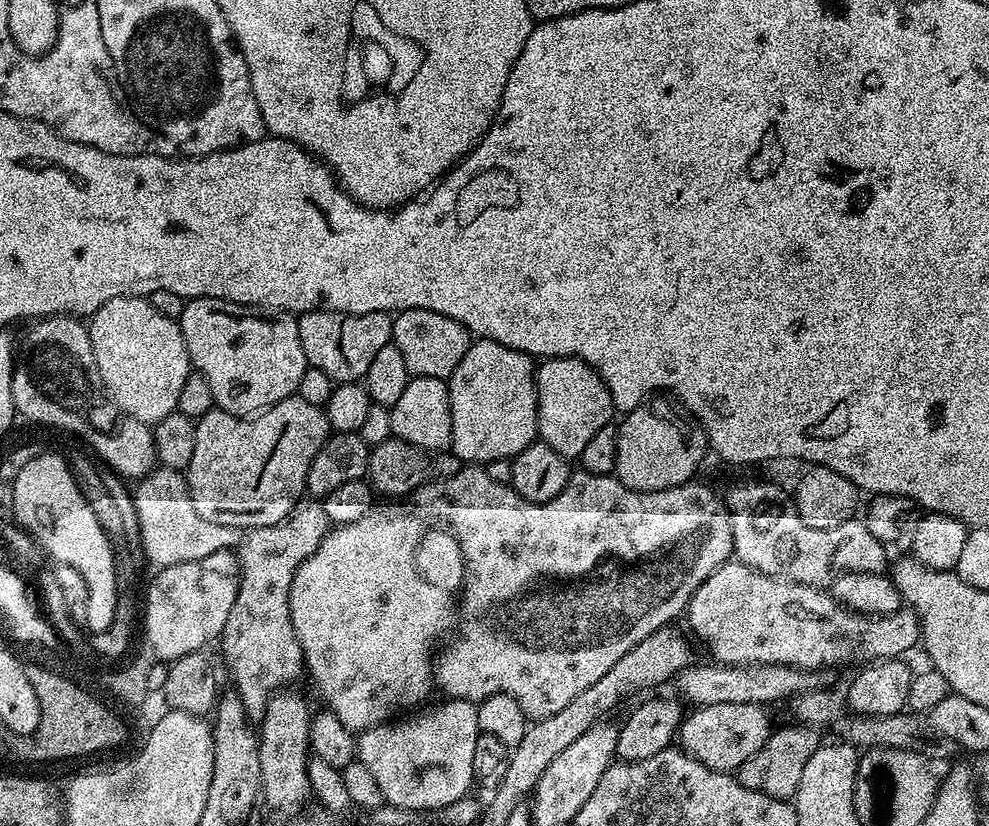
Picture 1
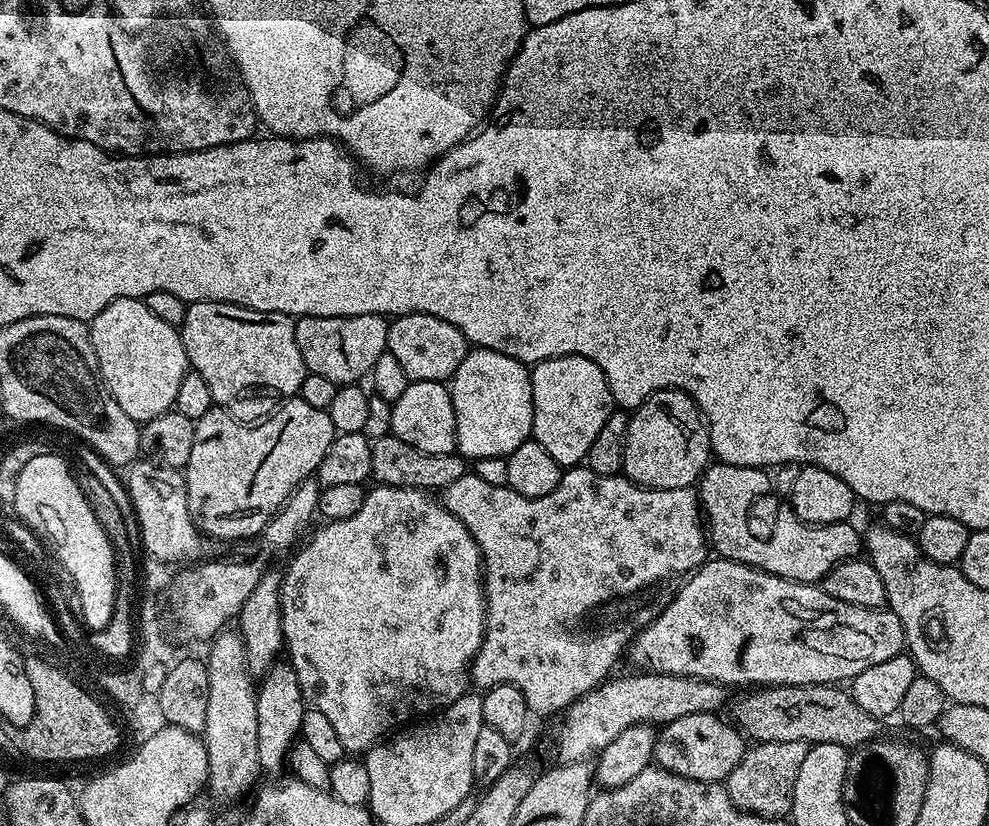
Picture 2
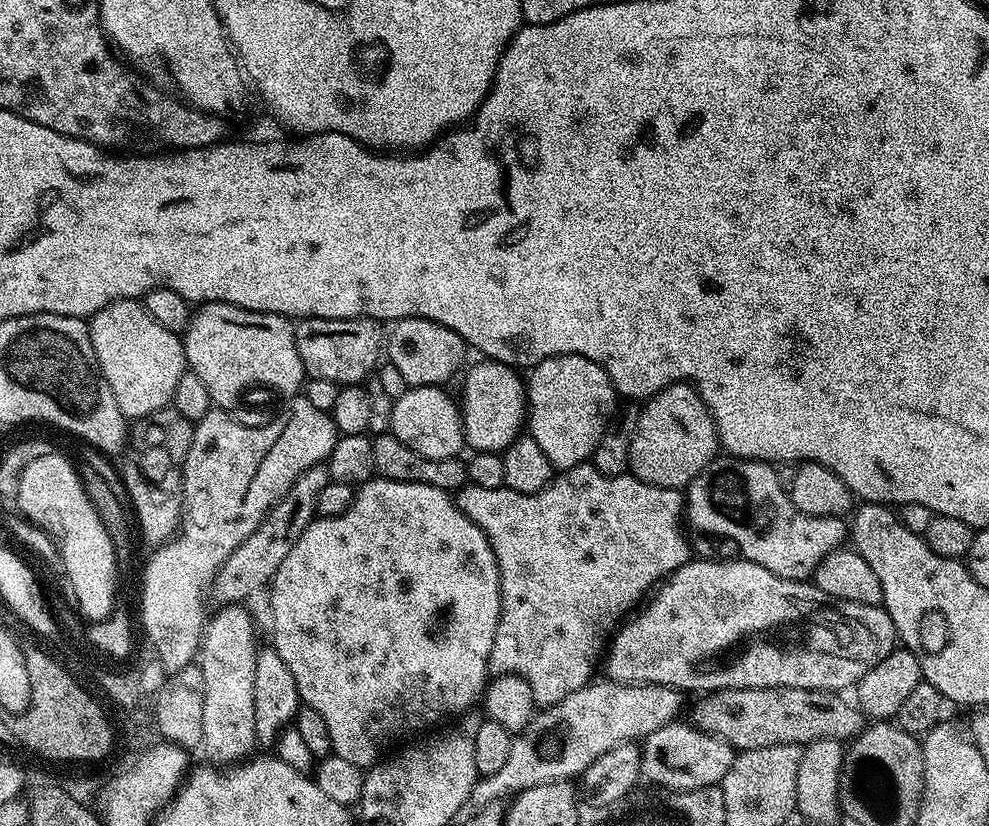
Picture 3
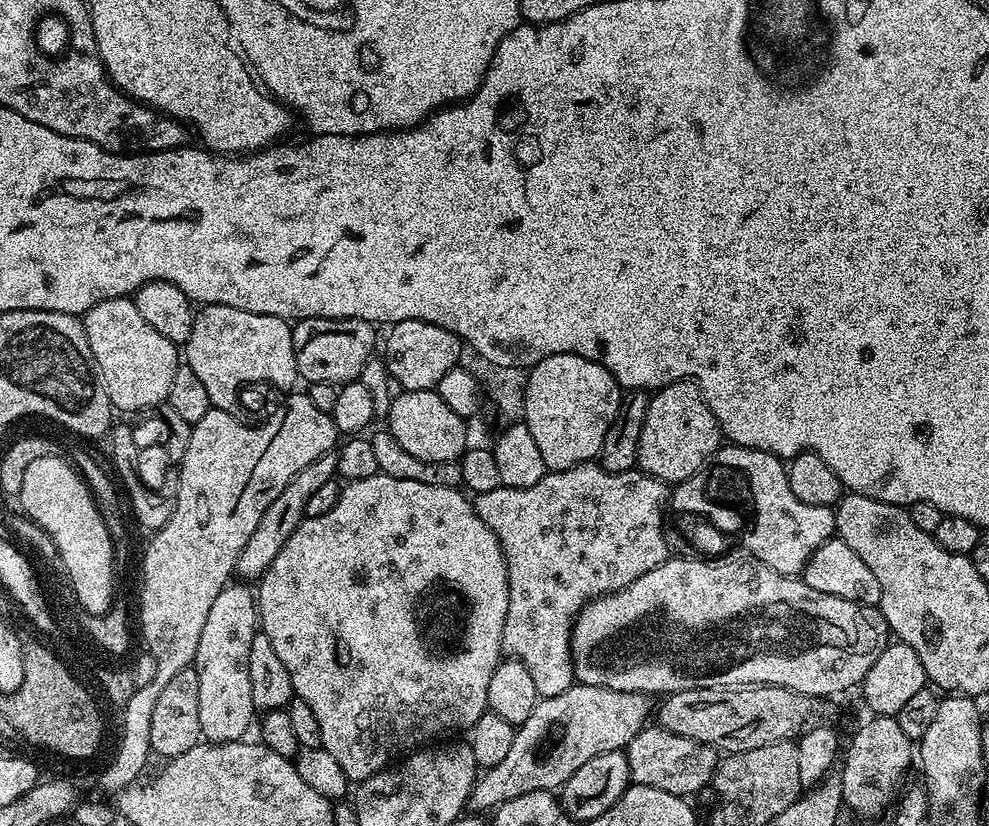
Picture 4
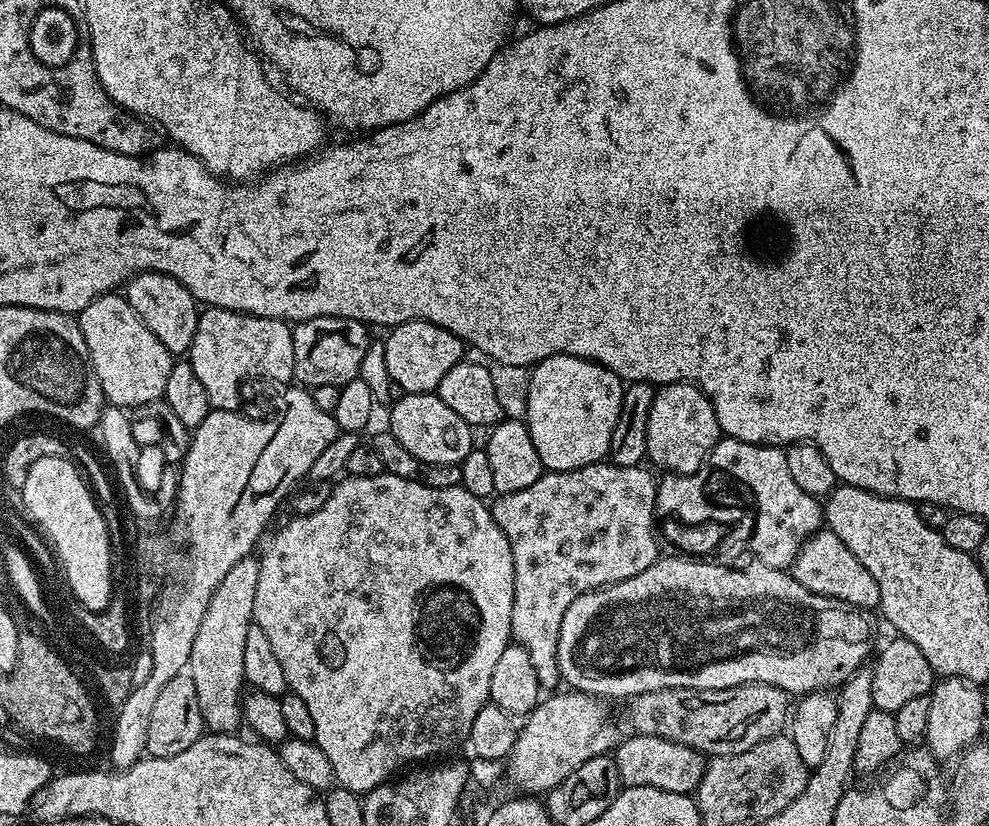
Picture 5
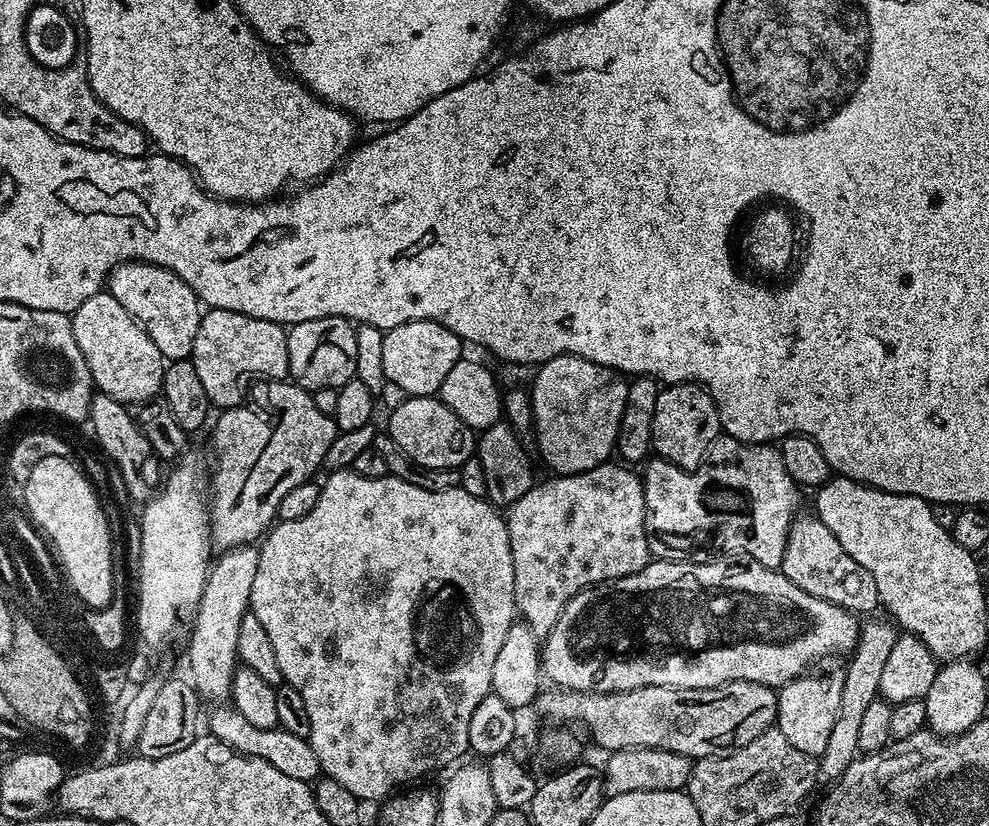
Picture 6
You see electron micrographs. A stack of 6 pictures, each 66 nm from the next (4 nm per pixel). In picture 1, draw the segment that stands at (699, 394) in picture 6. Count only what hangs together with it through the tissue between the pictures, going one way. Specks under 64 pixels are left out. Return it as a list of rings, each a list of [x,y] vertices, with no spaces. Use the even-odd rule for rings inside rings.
[[[645,399],[633,412],[627,413],[616,428],[618,454],[616,455],[615,477],[621,480],[625,488],[635,492],[657,492],[674,486],[682,486],[693,479],[704,460],[704,452],[709,451],[708,438],[703,428],[689,416],[687,410],[679,403],[667,404],[664,400]]]

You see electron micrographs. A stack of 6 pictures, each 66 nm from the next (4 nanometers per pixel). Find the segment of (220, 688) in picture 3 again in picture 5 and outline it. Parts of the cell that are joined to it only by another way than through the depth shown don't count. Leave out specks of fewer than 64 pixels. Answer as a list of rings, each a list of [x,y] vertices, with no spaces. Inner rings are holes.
[[[249,558],[238,562],[222,578],[218,590],[214,590],[214,598],[210,598],[210,606],[206,606],[206,618],[198,626],[194,650],[190,650],[186,672],[198,690],[198,706],[207,731],[212,734],[232,734],[242,724],[242,697],[246,692],[243,654],[246,630],[254,623],[252,611],[259,569],[259,559]]]

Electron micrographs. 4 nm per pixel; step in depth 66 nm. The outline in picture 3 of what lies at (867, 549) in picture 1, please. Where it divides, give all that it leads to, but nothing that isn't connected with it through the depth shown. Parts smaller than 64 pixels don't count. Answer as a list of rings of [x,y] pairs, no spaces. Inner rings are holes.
[[[721,455],[719,458],[711,460],[705,468],[692,481],[688,483],[686,489],[686,520],[693,524],[700,532],[705,532],[708,536],[725,536],[728,540],[736,543],[736,548],[741,557],[755,564],[760,564],[766,570],[770,570],[774,574],[778,574],[783,580],[803,580],[815,577],[816,567],[822,562],[822,558],[826,558],[826,554],[830,554],[834,549],[841,547],[849,539],[850,528],[847,523],[839,516],[811,516],[810,514],[802,514],[802,510],[798,510],[794,506],[794,502],[789,498],[785,485],[780,485],[780,476],[775,472],[771,463],[763,460],[743,460],[737,456]]]

